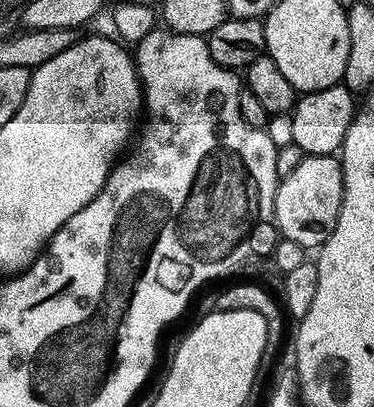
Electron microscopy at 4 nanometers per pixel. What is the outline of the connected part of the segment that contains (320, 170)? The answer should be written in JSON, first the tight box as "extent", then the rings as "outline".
{"extent":[273,155,344,249],"outline":[[[306,155],[295,173],[277,184],[273,214],[276,230],[284,238],[295,241],[295,245],[320,249],[329,240],[329,232],[337,224],[344,192],[341,160],[337,155]]]}

